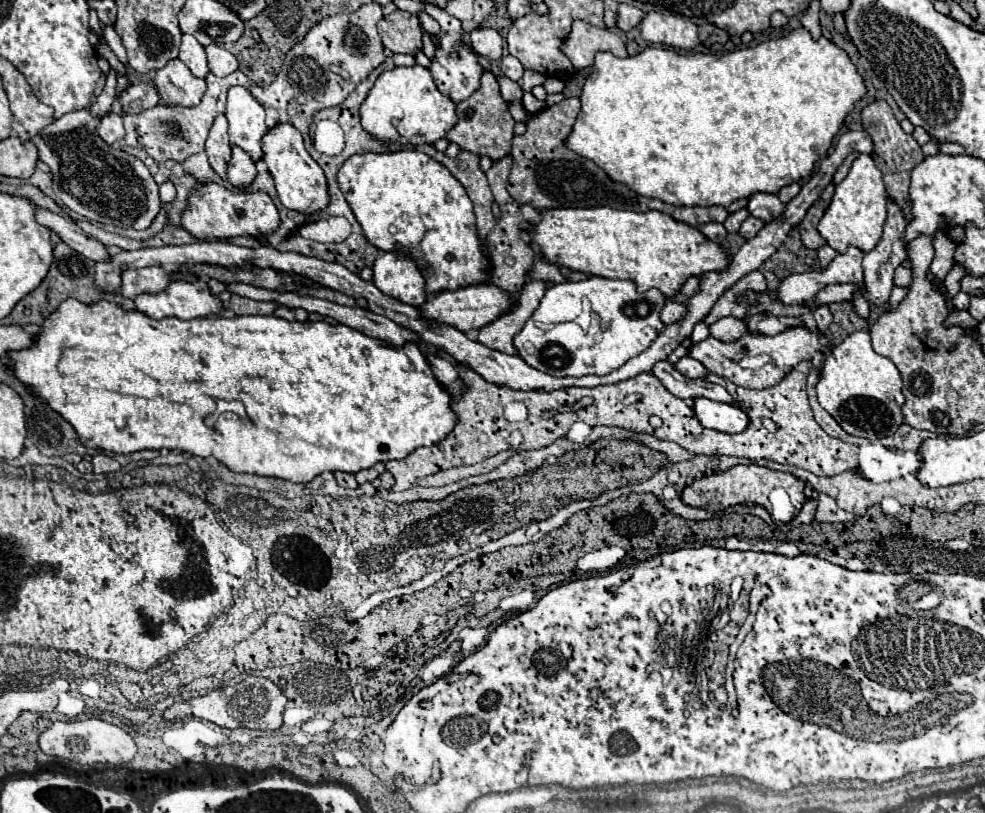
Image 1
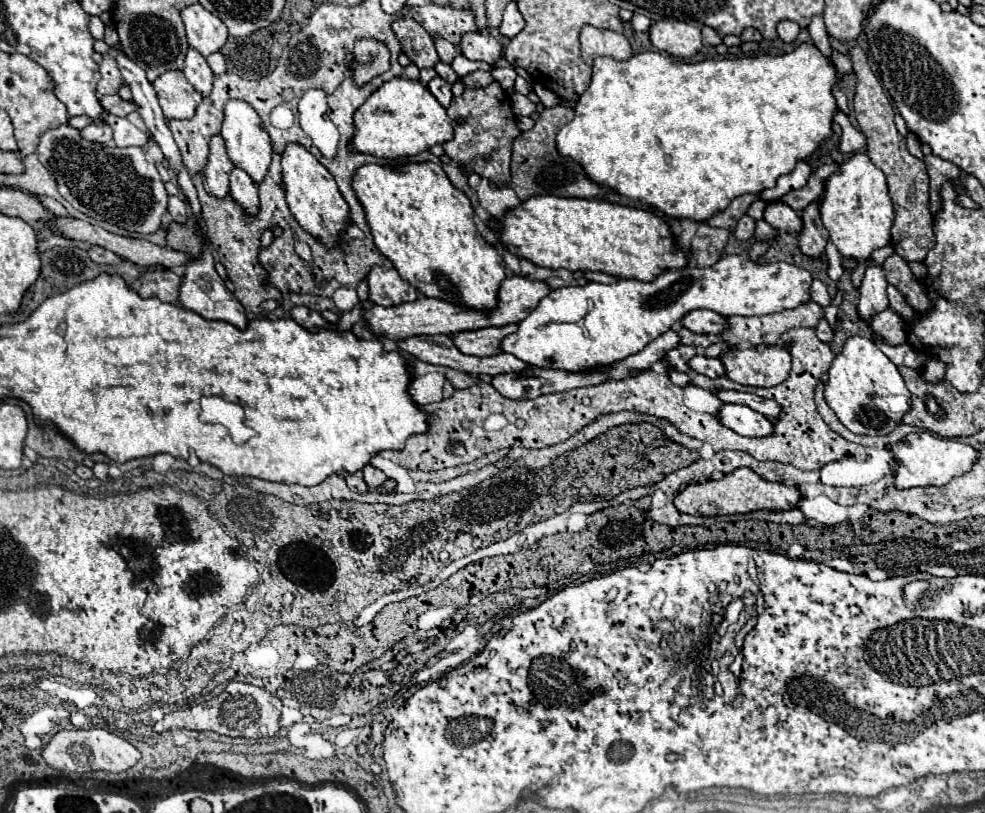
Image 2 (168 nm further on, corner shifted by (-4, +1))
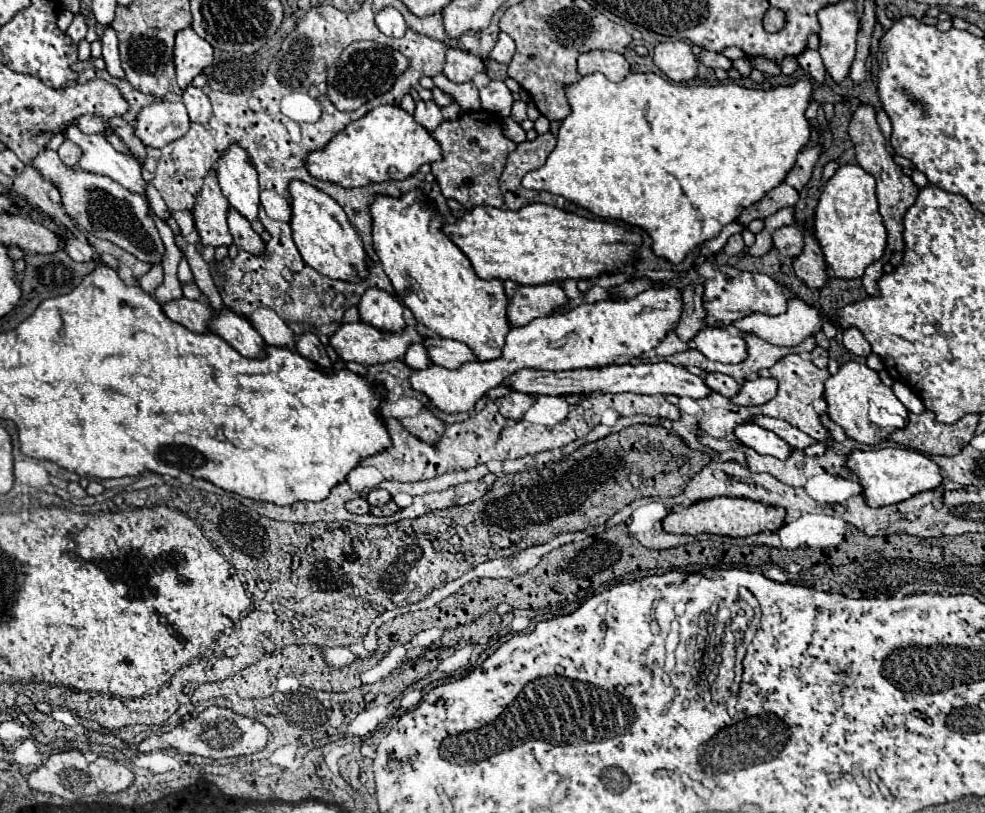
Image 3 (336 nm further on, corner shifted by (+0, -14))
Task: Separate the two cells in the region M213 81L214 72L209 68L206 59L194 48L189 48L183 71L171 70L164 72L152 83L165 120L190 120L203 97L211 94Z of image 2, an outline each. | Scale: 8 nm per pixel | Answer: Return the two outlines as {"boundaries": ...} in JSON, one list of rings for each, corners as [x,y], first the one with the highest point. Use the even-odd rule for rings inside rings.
{"boundaries":[[[[189,48],[182,72],[185,73],[185,78],[189,84],[201,94],[201,97],[211,94],[214,72],[209,68],[206,59],[194,48]]],[[[180,70],[164,72],[152,83],[165,120],[190,120],[203,97]]]]}

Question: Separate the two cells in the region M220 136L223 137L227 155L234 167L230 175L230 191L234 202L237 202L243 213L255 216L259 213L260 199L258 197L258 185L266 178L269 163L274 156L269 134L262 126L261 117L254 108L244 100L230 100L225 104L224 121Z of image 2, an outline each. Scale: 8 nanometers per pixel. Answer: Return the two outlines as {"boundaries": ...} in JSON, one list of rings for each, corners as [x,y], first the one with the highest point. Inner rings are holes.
{"boundaries":[[[[244,100],[227,101],[220,136],[223,137],[227,155],[234,167],[240,168],[248,174],[256,185],[261,184],[267,176],[269,163],[271,163],[274,152],[269,134],[262,126],[261,117],[257,115],[254,108]]],[[[233,167],[231,171],[228,195],[241,206],[243,213],[250,216],[259,213],[258,185],[240,168]]]]}

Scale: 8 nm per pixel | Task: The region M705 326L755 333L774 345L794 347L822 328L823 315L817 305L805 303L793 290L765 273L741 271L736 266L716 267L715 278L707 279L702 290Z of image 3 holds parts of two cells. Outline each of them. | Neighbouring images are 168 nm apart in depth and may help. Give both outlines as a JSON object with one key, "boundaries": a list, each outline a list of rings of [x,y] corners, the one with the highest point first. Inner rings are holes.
{"boundaries":[[[[731,265],[716,267],[715,278],[707,279],[702,290],[705,326],[731,329],[735,322],[752,314],[775,317],[787,312],[791,299],[795,297],[796,293],[791,288],[765,273],[741,271]]],[[[799,297],[791,299],[787,312],[775,317],[752,314],[735,322],[733,329],[742,333],[755,333],[774,345],[794,347],[822,328],[823,315],[817,305],[805,303]]]]}

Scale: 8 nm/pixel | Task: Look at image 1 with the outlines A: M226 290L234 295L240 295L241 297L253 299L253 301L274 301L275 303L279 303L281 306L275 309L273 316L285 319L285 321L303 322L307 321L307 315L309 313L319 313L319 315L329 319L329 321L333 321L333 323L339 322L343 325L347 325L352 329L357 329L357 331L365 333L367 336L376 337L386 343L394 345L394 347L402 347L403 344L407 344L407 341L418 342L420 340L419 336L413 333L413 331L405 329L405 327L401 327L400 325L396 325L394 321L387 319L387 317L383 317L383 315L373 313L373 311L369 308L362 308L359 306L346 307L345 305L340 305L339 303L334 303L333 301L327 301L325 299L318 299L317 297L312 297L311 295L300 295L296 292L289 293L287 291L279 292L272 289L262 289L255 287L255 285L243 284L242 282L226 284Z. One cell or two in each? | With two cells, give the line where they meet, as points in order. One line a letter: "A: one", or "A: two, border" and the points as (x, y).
A: two, border (281, 306), (300, 307), (308, 313)

